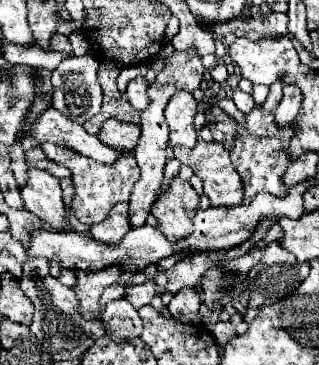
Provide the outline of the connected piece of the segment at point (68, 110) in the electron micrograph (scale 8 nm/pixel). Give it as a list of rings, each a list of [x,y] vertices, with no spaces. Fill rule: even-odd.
[[[71,55],[61,65],[53,71],[51,83],[53,83],[53,109],[61,111],[65,117],[73,119],[75,123],[85,123],[93,115],[99,113],[101,109],[101,87],[97,79],[97,69],[99,69],[99,59],[93,55]]]

